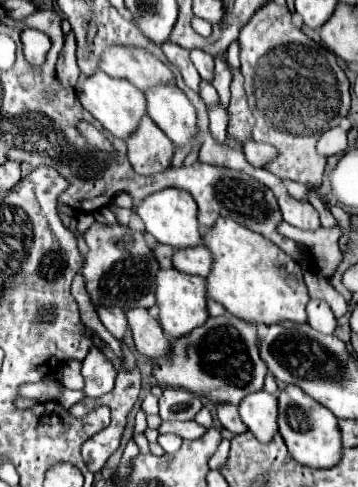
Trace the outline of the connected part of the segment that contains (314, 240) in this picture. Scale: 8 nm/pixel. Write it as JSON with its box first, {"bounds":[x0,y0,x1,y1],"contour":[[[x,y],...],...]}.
{"bounds":[278,222,342,276],"contour":[[[282,222],[278,226],[278,232],[286,238],[292,238],[296,242],[306,244],[314,256],[316,268],[324,276],[332,276],[336,272],[336,268],[340,266],[340,262],[342,262],[342,252],[338,248],[338,238],[342,234],[340,226],[332,226],[332,228],[320,226],[314,232],[304,232],[298,228],[290,228],[286,222]]]}

